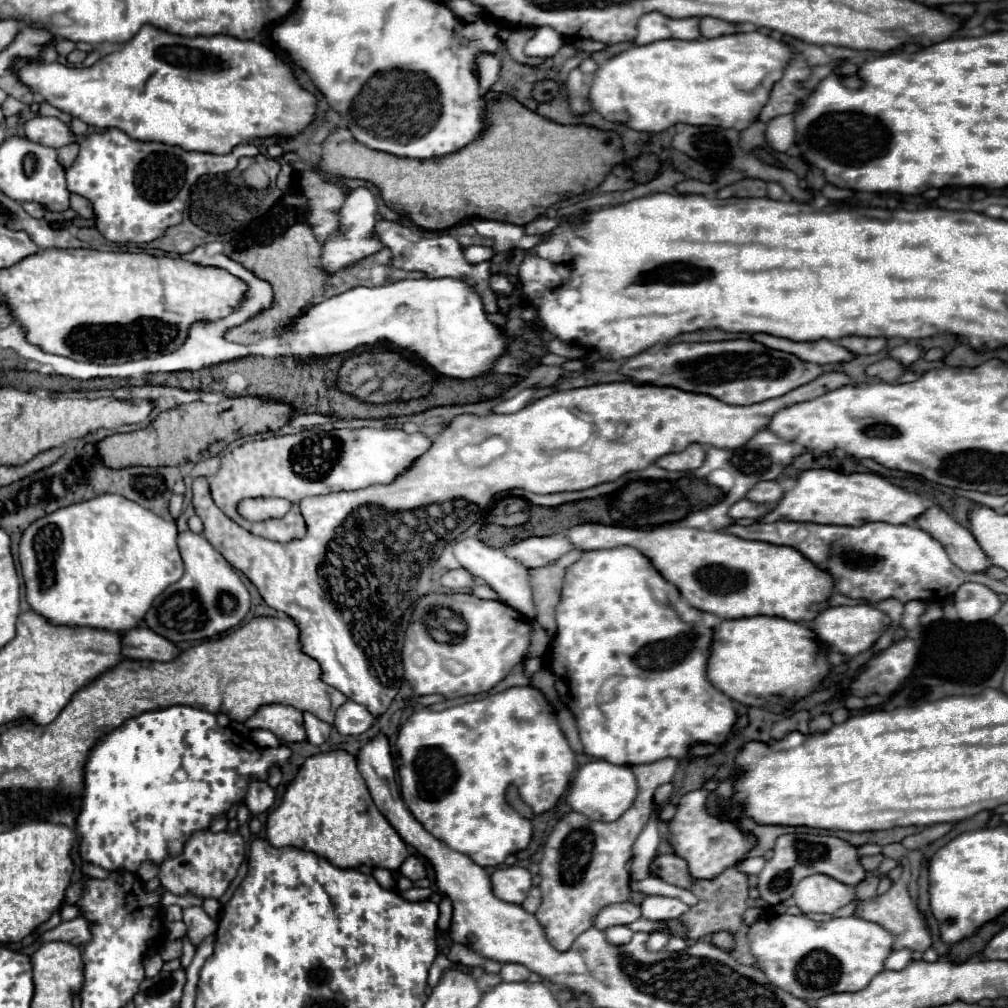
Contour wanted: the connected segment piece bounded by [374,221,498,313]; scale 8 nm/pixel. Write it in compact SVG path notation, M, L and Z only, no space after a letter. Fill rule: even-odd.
M378 221L378 229L374 229L376 239L388 247L396 259L396 267L408 269L408 271L424 271L428 277L454 277L454 279L464 279L472 287L478 287L478 293L484 297L484 309L486 313L498 311L494 293L490 289L490 263L468 263L464 257L464 249L458 245L458 241L452 235L438 235L432 239L416 237L410 227L394 221ZM488 271L488 275L486 275Z

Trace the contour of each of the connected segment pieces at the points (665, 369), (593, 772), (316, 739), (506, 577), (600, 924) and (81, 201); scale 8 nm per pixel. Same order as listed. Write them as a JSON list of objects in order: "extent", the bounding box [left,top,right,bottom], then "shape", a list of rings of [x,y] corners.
[{"extent":[620,339,820,405],"shape":[[[732,339],[718,343],[674,343],[642,351],[624,361],[620,369],[634,383],[674,385],[692,393],[706,393],[730,405],[752,405],[782,397],[788,391],[820,377],[820,365],[806,363],[790,353],[766,349],[750,339]]]},{"extent":[568,759,638,821],"shape":[[[594,759],[578,771],[568,795],[568,805],[578,813],[586,813],[586,817],[594,817],[598,821],[616,821],[622,813],[626,813],[626,809],[632,807],[636,795],[638,795],[638,783],[630,767]]]},{"extent":[304,713,332,745],"shape":[[[304,713],[304,727],[306,727],[306,737],[308,737],[308,741],[314,743],[314,745],[322,745],[322,743],[328,739],[330,729],[332,729],[330,723],[320,721],[320,719],[318,719],[316,715],[312,715],[312,713]]]},{"extent":[452,539,536,621],"shape":[[[458,539],[452,545],[454,545],[456,559],[460,561],[460,565],[466,571],[470,571],[474,577],[482,579],[484,583],[488,583],[506,605],[518,609],[530,621],[536,621],[536,605],[534,605],[534,593],[532,593],[532,585],[530,585],[530,573],[528,573],[528,567],[522,565],[522,561],[512,559],[502,549],[488,547],[486,543],[478,541],[478,539]]]},{"extent":[594,903,642,929],"shape":[[[618,903],[618,905],[608,905],[606,909],[602,909],[602,913],[598,913],[598,921],[594,921],[594,927],[598,929],[608,929],[612,925],[630,925],[634,921],[638,921],[642,917],[642,909],[640,905],[634,903]]]},{"extent":[70,195,92,219],"shape":[[[72,195],[70,197],[70,207],[84,219],[90,219],[92,217],[92,205],[88,199],[84,199],[82,195]]]}]

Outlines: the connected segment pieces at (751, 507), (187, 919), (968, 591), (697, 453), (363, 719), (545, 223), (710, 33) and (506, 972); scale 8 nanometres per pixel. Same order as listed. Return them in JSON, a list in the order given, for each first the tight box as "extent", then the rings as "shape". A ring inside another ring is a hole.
[{"extent":[730,499,774,519],"shape":[[[748,499],[738,501],[736,505],[732,505],[730,509],[730,517],[732,519],[742,519],[742,517],[750,517],[750,519],[762,519],[766,513],[770,513],[774,509],[774,505],[758,505],[752,503]]]},{"extent":[184,907,216,947],"shape":[[[188,907],[184,909],[184,923],[188,925],[186,937],[190,939],[190,943],[194,947],[198,947],[202,943],[204,937],[208,937],[208,933],[216,931],[216,921],[210,919],[202,907]]]},{"extent":[954,583,1000,623],"shape":[[[964,583],[954,593],[954,607],[958,611],[958,619],[964,623],[986,621],[1000,609],[1000,597],[980,583]]]},{"extent":[656,445,706,471],"shape":[[[690,445],[680,453],[670,453],[660,457],[656,465],[668,471],[692,471],[704,463],[704,457],[706,457],[706,451],[702,445]]]},{"extent":[336,701,376,735],"shape":[[[346,701],[338,713],[336,713],[336,729],[342,735],[360,735],[364,731],[368,731],[372,725],[376,723],[376,717],[360,703],[354,701]]]},{"extent":[526,217,558,235],"shape":[[[538,217],[536,221],[532,221],[532,223],[526,225],[526,235],[544,235],[544,233],[550,233],[556,225],[558,225],[556,219]]]},{"extent":[702,17,738,37],"shape":[[[704,17],[702,19],[702,35],[704,37],[720,37],[720,35],[736,33],[736,31],[738,31],[736,23],[728,23],[728,21],[714,19],[714,17]]]},{"extent":[500,963,530,981],"shape":[[[506,963],[500,971],[502,981],[528,981],[530,971],[524,965],[516,965],[516,963]]]}]

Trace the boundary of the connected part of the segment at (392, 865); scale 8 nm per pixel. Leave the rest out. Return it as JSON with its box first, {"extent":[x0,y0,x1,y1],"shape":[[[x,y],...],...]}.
{"extent":[266,749,408,871],"shape":[[[344,749],[324,751],[304,761],[280,807],[268,815],[266,839],[274,847],[310,849],[342,869],[366,865],[396,871],[408,857],[406,843],[376,809],[358,773],[356,757]]]}

